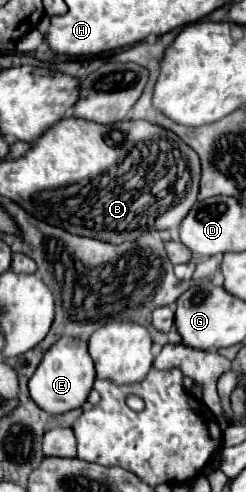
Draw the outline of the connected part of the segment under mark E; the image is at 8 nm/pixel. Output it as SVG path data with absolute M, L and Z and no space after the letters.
M61 338L59 342L55 342L55 346L51 346L51 350L47 350L39 368L35 370L35 374L29 380L31 400L43 412L53 414L53 416L81 408L91 392L93 382L95 382L93 372L95 370L93 370L91 356L87 352L87 342L77 340L77 338Z

